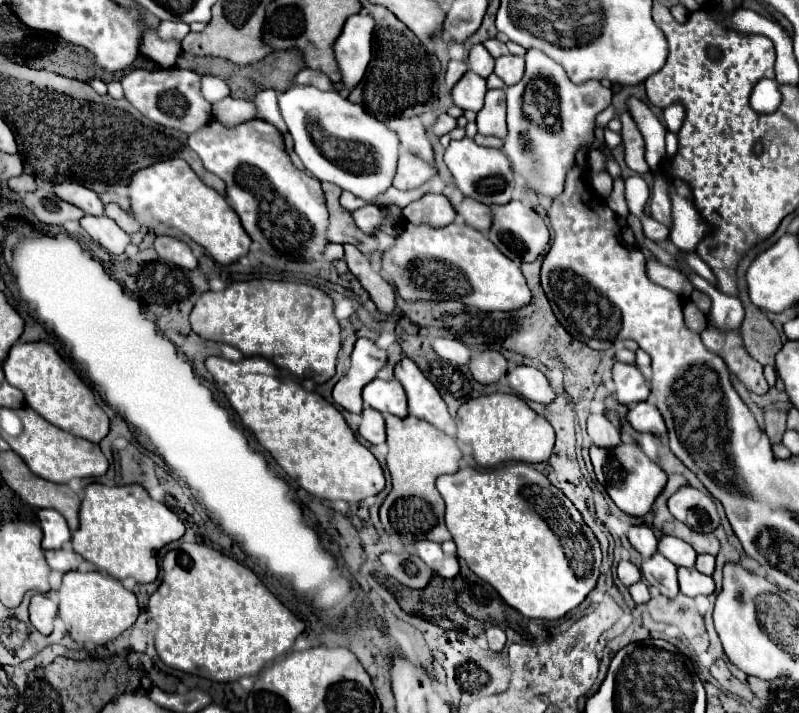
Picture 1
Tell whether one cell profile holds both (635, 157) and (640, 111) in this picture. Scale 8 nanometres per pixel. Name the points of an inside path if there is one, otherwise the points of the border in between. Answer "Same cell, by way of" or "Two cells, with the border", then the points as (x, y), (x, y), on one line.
Two cells, with the border (626, 109), (631, 113), (633, 120), (635, 120), (643, 135), (645, 160), (650, 167), (651, 173)

